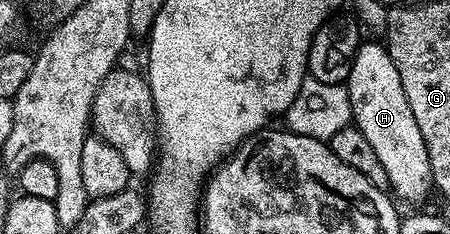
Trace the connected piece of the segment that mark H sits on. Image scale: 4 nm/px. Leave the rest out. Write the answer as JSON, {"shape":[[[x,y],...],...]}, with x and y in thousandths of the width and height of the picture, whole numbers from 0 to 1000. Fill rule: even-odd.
{"shape":[[[800,179],[767,368],[787,538],[798,543],[820,620],[829,620],[838,675],[856,718],[856,756],[864,756],[864,803],[876,846],[931,868],[949,829],[960,829],[953,654],[936,590],[936,551],[927,551],[918,466],[909,466],[900,380],[891,380],[891,312],[882,312],[882,278],[873,278],[873,244],[864,244],[849,179]]]}

